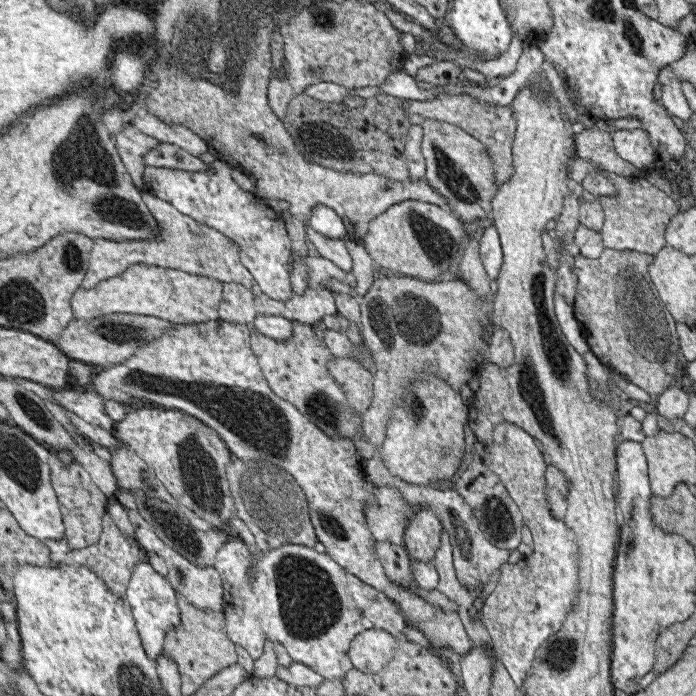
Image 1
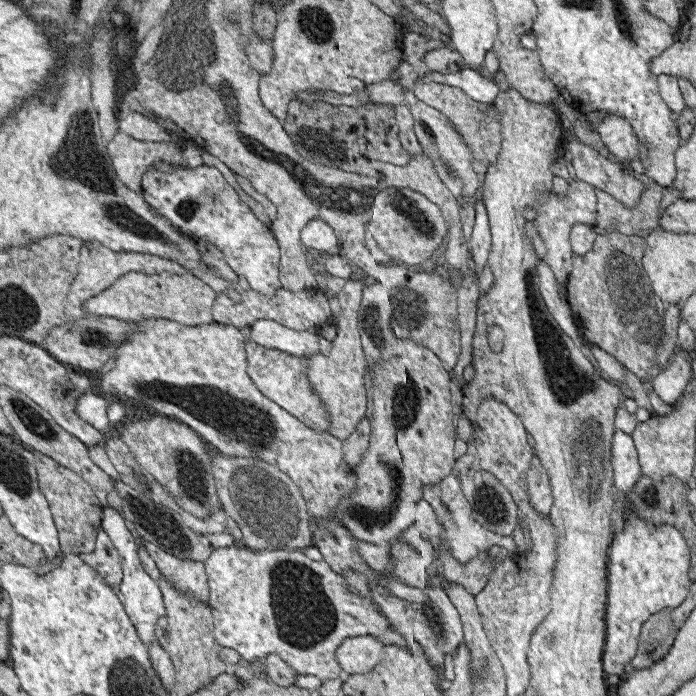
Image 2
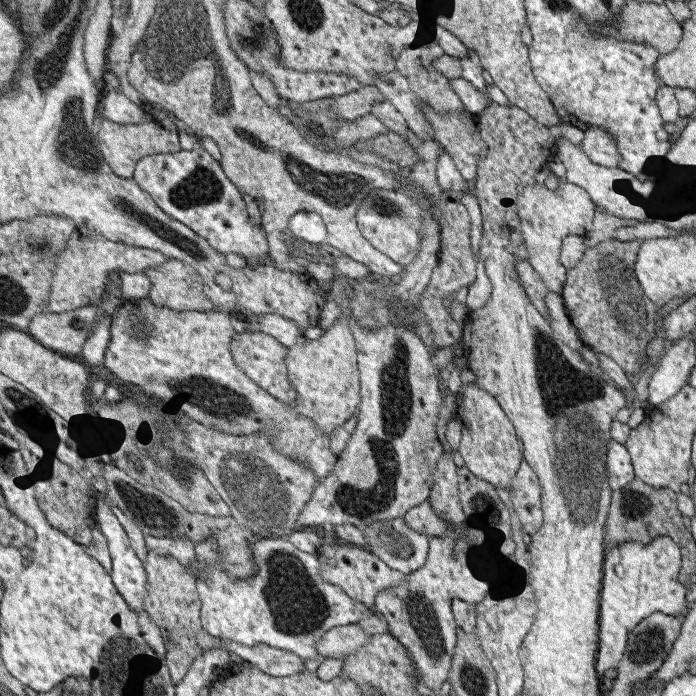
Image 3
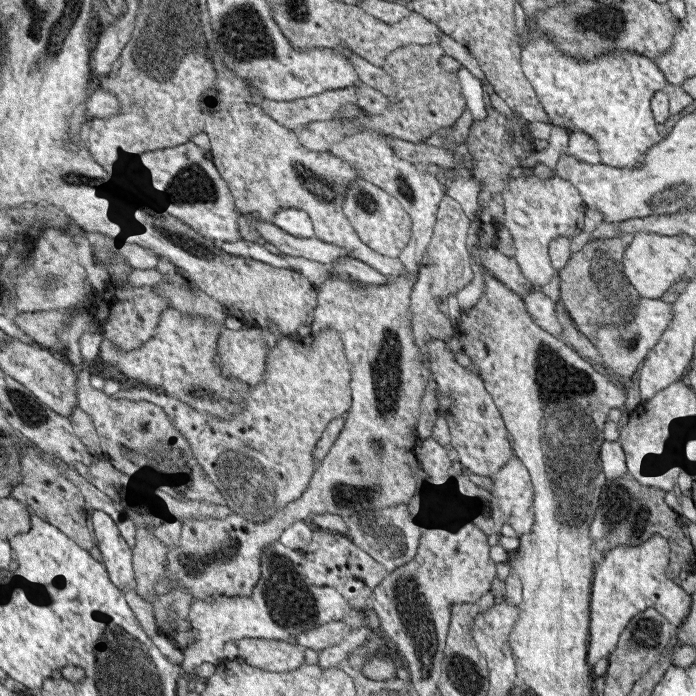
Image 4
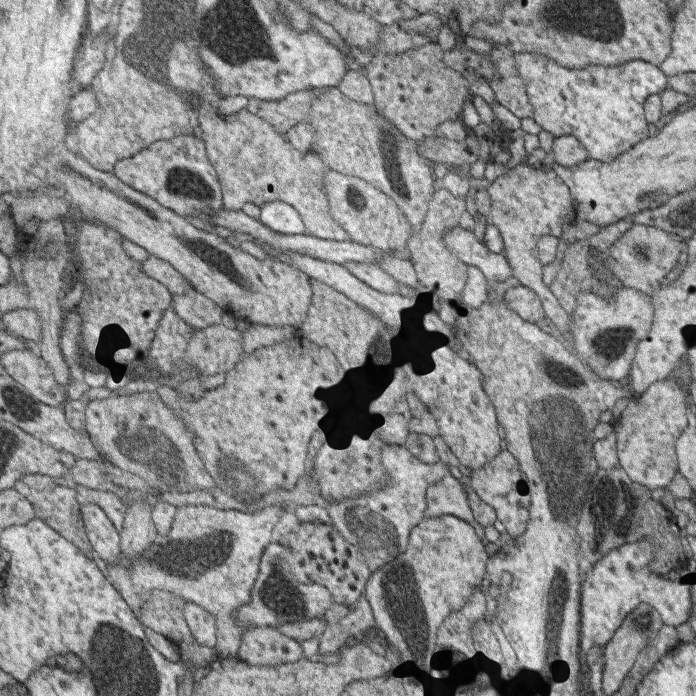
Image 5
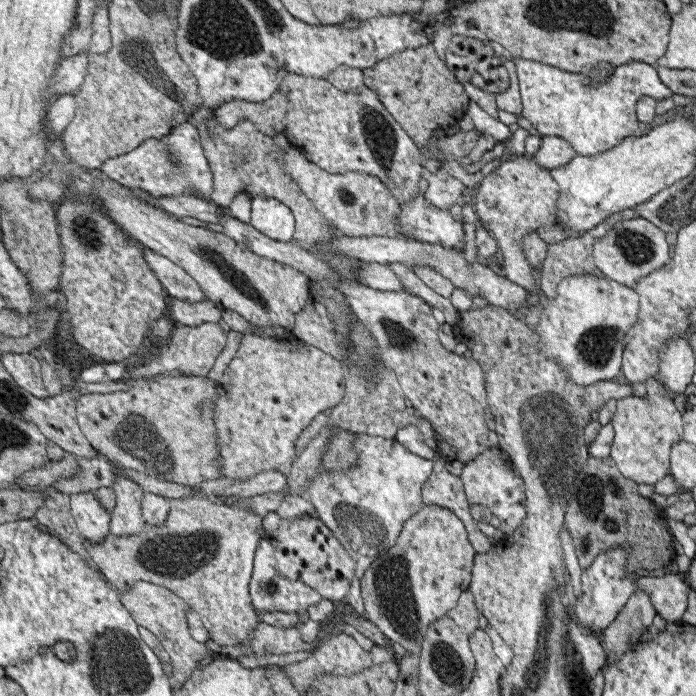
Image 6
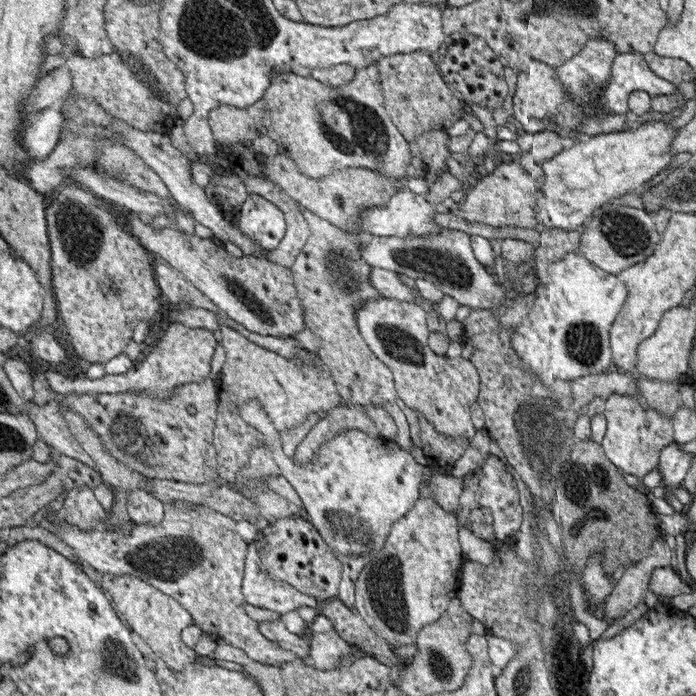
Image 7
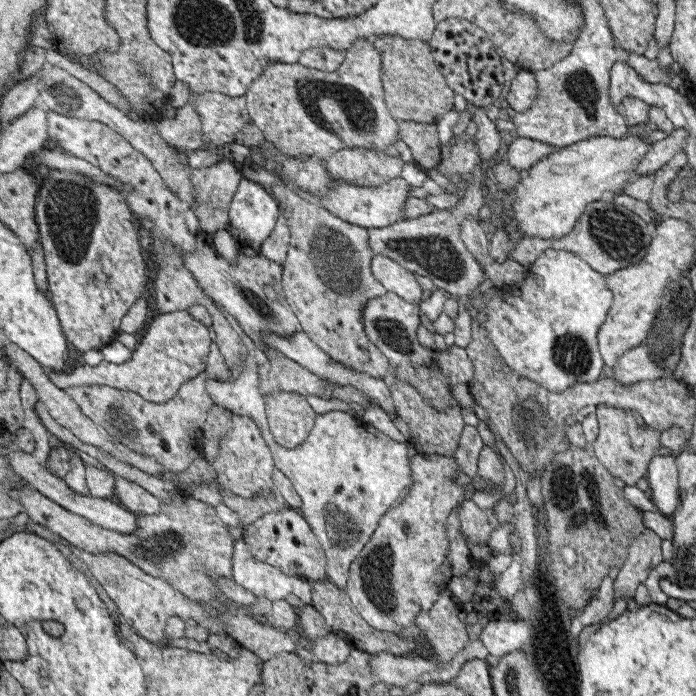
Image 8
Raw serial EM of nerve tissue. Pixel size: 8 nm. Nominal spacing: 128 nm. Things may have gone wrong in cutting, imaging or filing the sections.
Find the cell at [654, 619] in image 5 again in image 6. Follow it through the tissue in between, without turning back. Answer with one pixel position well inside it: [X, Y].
[635, 617]

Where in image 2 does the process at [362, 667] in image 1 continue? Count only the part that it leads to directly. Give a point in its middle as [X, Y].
[359, 655]

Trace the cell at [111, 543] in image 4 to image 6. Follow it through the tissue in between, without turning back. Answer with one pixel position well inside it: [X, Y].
[95, 522]

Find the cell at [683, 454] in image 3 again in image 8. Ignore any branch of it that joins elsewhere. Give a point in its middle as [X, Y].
[624, 446]

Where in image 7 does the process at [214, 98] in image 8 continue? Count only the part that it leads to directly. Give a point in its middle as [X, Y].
[230, 126]

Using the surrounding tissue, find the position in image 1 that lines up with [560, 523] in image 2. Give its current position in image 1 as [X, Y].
[561, 532]

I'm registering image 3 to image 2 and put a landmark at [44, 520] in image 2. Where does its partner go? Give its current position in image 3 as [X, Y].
[43, 511]

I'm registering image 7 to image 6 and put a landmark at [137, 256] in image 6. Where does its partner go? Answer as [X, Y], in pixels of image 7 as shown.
[137, 263]

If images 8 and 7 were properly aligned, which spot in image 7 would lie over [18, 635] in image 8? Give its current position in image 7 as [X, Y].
[18, 642]

